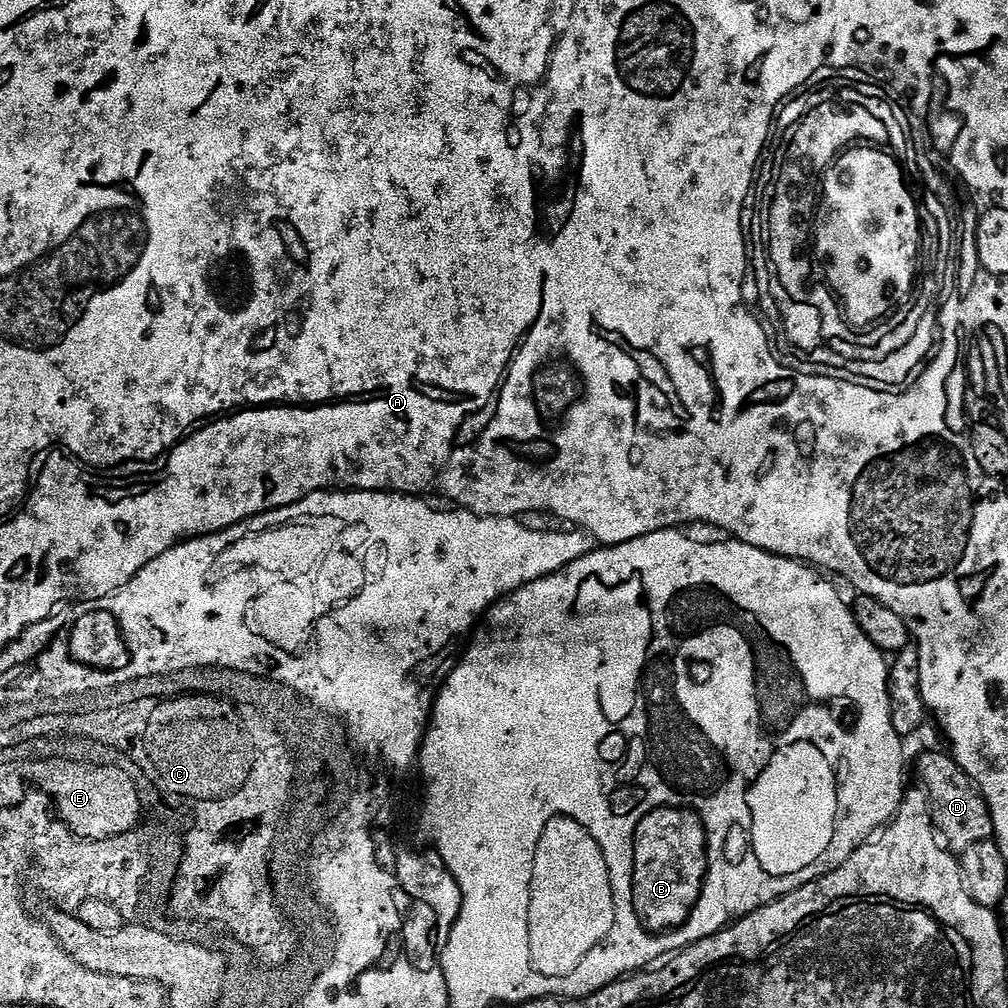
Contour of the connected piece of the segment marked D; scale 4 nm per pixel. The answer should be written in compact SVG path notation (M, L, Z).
M924 752L916 764L920 775L919 783L928 793L928 802L932 809L932 822L949 852L962 854L974 842L993 839L992 815L988 803L980 793L971 776L956 765L951 755L940 752Z

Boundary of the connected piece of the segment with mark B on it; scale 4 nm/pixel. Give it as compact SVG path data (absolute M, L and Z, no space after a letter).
M656 808L650 814L646 814L646 818L642 818L642 822L636 825L634 835L630 840L630 883L632 885L632 905L636 911L636 916L640 920L642 927L647 932L663 934L671 932L674 928L680 928L690 918L690 914L694 910L694 906L698 902L698 898L704 889L704 879L708 877L708 831L704 828L704 821L700 819L697 812L693 812L691 808Z

